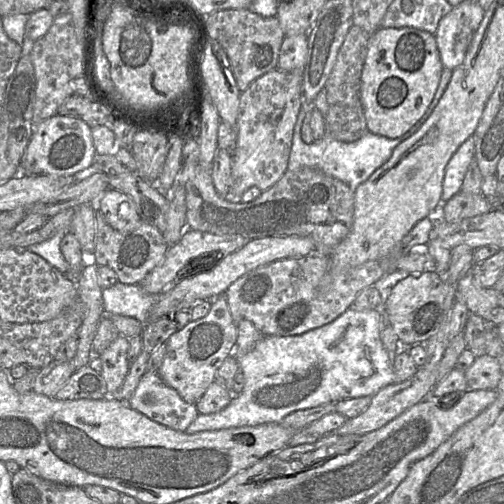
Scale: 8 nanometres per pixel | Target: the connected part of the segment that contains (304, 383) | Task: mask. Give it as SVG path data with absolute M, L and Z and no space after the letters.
M350 307L332 322L303 334L263 336L246 355L237 360L244 376L240 394L219 412L199 413L185 432L194 434L208 430L280 423L284 417L298 410L345 399L372 397L383 387L395 383L393 355L384 348L380 338L381 320L379 309L360 311Z

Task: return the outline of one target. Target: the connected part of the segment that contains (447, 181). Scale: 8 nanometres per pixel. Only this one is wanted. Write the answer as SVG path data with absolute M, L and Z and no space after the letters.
M470 136L450 158L442 185L442 199L446 202L461 190L464 176L475 158L474 139Z

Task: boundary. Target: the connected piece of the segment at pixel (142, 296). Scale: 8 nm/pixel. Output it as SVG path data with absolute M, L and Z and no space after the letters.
M119 281L102 289L102 302L106 314L131 317L143 325L148 322L149 310L158 297L158 294L143 291L139 284L127 285Z

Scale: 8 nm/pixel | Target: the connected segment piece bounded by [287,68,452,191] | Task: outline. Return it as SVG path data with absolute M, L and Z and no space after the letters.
M443 68L439 84L437 86L433 99L426 111L424 112L424 114L422 115L422 117L404 135L395 139L390 139L366 131L366 133L361 138L354 142L342 142L333 139L325 131L322 139L315 140L313 143L310 144L306 144L301 139L301 126L311 107L317 108L322 114L323 118L325 118L328 111L326 89L324 87L318 93L312 106L308 105L302 99L301 109L299 111L297 121L295 123L293 130L292 145L287 170L294 171L302 167L316 168L325 173L326 175L332 176L338 180L345 182L353 191L355 191L356 188L361 183L366 181L376 169L378 169L380 166L382 166L389 160L397 145L399 145L402 141L414 134L420 128L420 126L427 120L427 118L430 116L430 114L436 107L442 94L444 93L451 76L452 70Z

